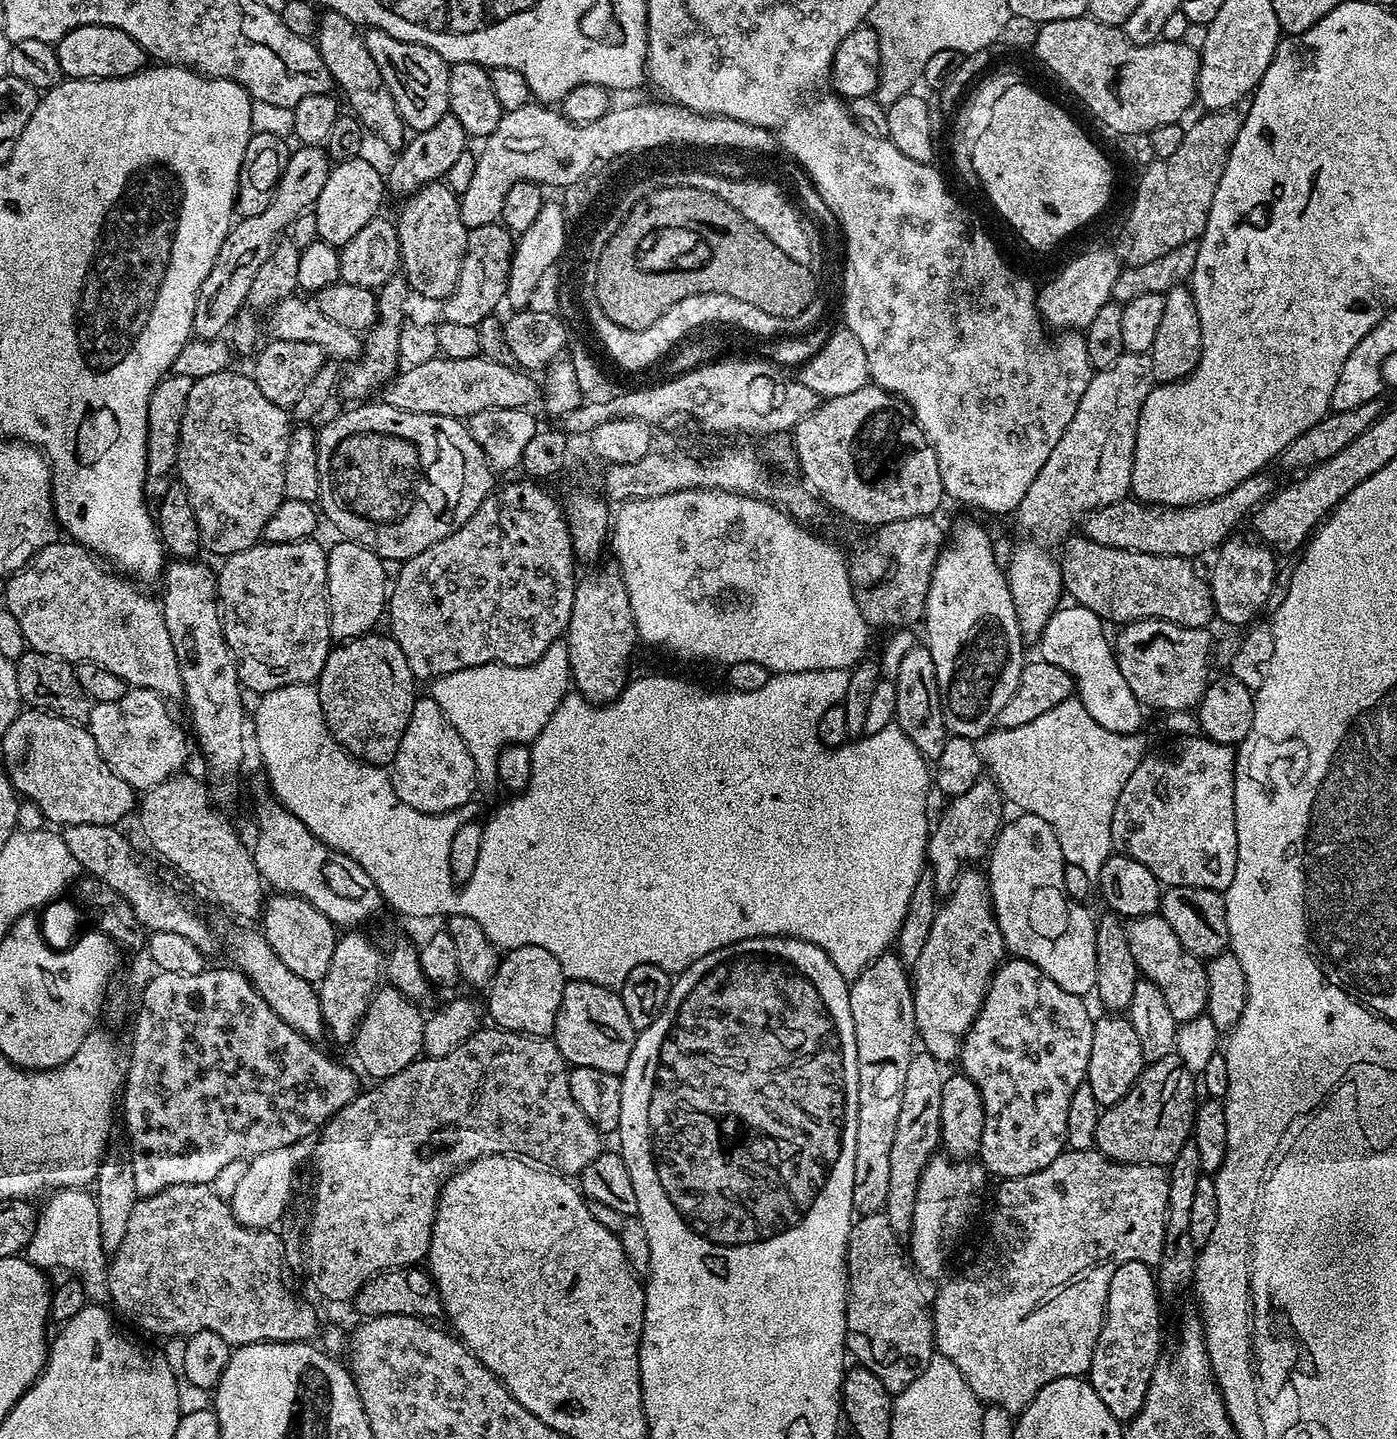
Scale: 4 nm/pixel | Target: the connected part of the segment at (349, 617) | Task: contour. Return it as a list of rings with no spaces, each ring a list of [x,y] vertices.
[[[341,539],[327,549],[328,554],[328,621],[333,641],[352,640],[373,631],[386,612],[390,599],[390,576],[385,561],[366,546]]]

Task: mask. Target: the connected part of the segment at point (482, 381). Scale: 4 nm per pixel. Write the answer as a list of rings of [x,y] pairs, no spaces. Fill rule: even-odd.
[[[437,356],[430,362],[424,362],[411,365],[404,374],[403,372],[391,381],[391,384],[385,391],[385,401],[398,409],[404,409],[407,412],[414,413],[438,413],[440,416],[453,416],[456,419],[467,419],[474,413],[480,413],[484,409],[490,408],[523,408],[531,405],[537,392],[539,394],[539,385],[529,377],[529,373],[518,368],[510,368],[495,363],[493,360],[486,359],[483,356],[474,359],[450,359],[448,357]]]

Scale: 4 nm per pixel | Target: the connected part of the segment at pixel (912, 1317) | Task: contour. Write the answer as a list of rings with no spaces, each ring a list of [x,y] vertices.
[[[883,1211],[853,1219],[848,1235],[848,1305],[844,1339],[851,1359],[853,1356],[859,1367],[870,1370],[870,1374],[874,1374],[874,1378],[878,1378],[878,1382],[882,1382],[882,1386],[893,1394],[906,1390],[906,1386],[910,1386],[910,1382],[914,1382],[922,1370],[930,1366],[936,1352],[929,1297],[924,1297],[917,1273],[900,1258],[896,1240],[898,1233],[892,1229]]]

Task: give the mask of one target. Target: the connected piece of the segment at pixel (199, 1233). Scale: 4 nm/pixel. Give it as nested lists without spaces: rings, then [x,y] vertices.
[[[206,1184],[168,1186],[166,1190],[162,1190],[153,1196],[141,1196],[135,1201],[133,1209],[130,1211],[130,1218],[126,1222],[126,1234],[123,1235],[122,1244],[117,1252],[110,1257],[110,1263],[107,1265],[108,1295],[111,1303],[116,1303],[130,1319],[136,1320],[138,1327],[145,1328],[146,1331],[153,1332],[156,1336],[164,1336],[163,1338],[171,1337],[173,1334],[177,1337],[187,1338],[203,1330],[218,1334],[229,1346],[263,1344],[265,1340],[275,1340],[277,1342],[311,1341],[313,1339],[312,1335],[316,1331],[318,1331],[317,1333],[321,1331],[320,1320],[316,1317],[314,1305],[299,1300],[288,1289],[288,1284],[284,1281],[284,1252],[280,1249],[280,1240],[275,1236],[276,1234],[272,1230],[242,1227],[234,1218],[231,1203],[215,1196],[211,1187]]]

